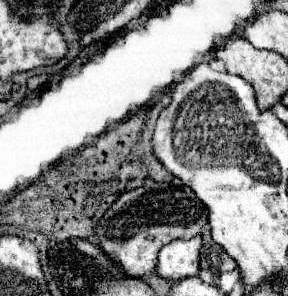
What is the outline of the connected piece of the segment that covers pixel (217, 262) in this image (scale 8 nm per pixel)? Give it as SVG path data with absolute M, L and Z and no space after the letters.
M204 227L202 231L202 249L200 249L200 267L210 269L214 275L220 275L224 271L232 271L232 265L236 265L220 245L216 245L210 237L210 229Z

